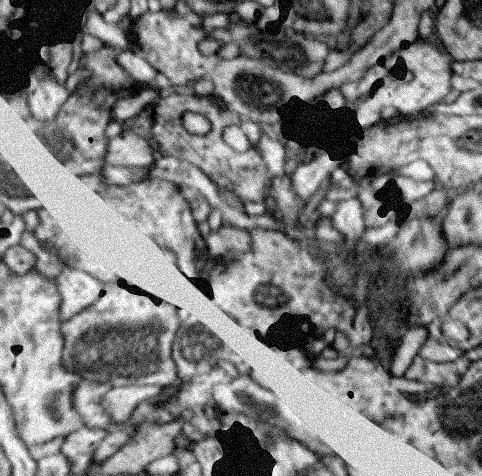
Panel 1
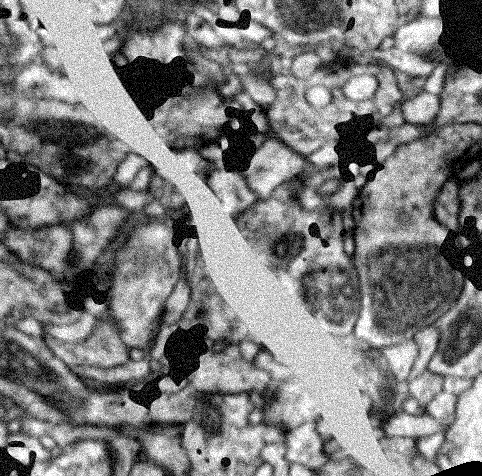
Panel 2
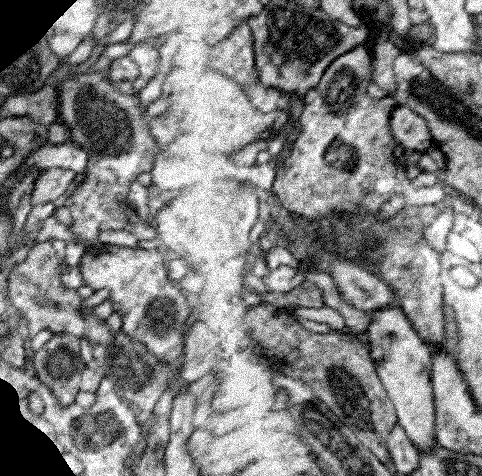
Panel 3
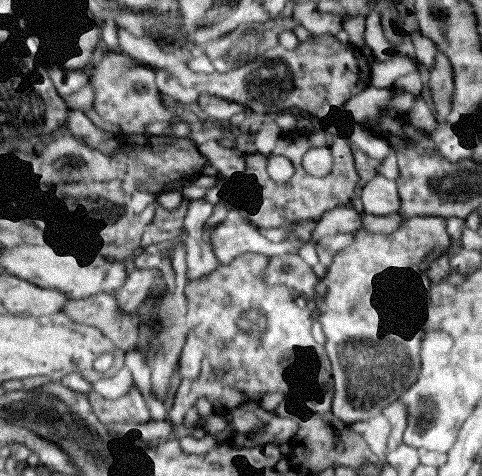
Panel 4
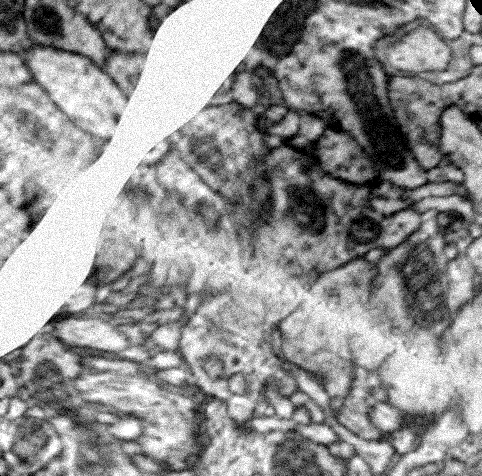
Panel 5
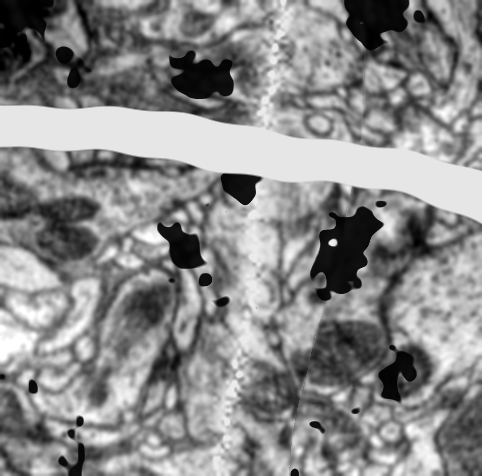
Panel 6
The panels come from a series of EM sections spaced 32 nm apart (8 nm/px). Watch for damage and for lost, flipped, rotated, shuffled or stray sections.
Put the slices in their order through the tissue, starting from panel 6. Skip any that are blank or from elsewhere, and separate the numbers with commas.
6, 2, 4, 1, 3, 5

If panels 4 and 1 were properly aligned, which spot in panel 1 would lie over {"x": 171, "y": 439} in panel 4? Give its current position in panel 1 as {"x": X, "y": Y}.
{"x": 359, "y": 359}

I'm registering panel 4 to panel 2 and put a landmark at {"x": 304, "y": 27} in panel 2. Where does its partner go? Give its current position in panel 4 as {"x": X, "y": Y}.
{"x": 268, "y": 100}

